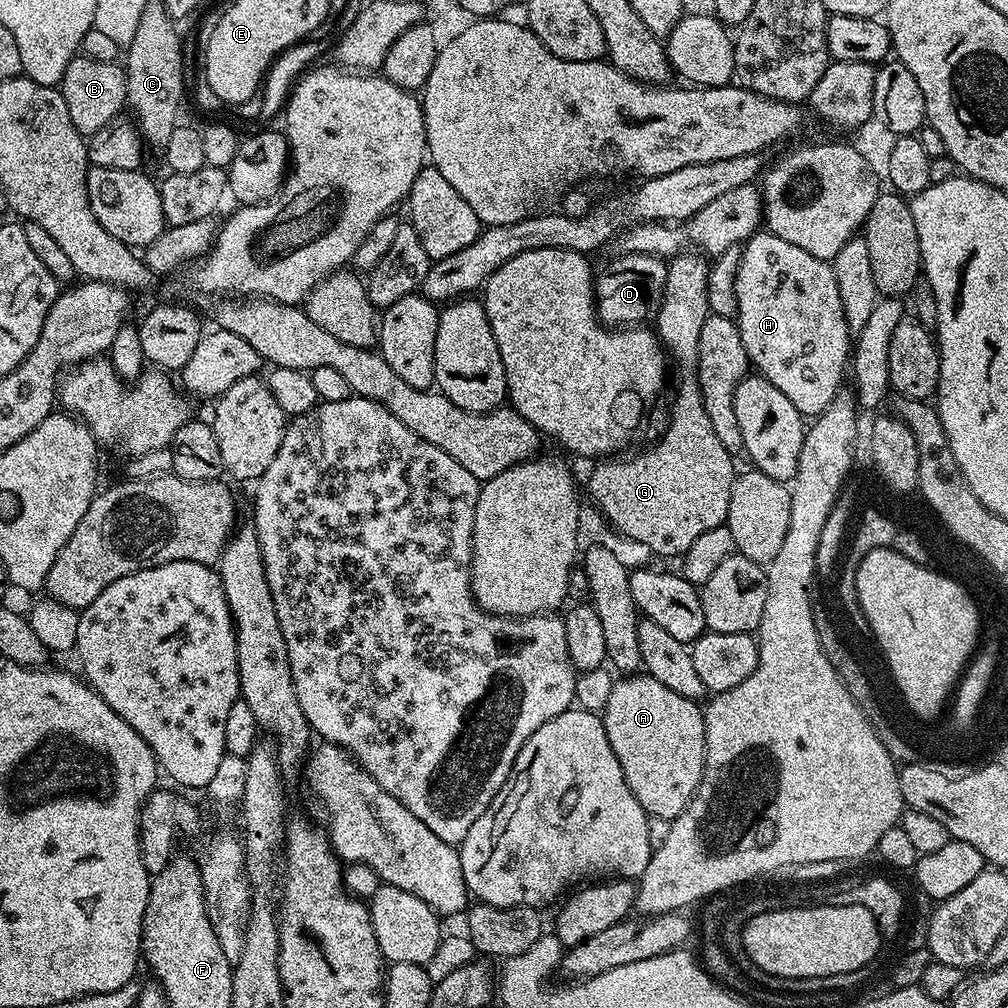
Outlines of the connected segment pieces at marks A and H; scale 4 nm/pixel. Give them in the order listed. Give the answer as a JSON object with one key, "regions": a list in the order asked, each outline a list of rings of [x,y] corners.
{"regions":[[[[628,674],[613,683],[609,701],[606,702],[602,711],[602,719],[606,730],[606,738],[610,738],[610,746],[622,766],[622,774],[626,778],[634,798],[638,798],[638,802],[649,816],[666,818],[670,822],[675,820],[676,816],[682,814],[682,810],[691,804],[692,796],[696,793],[696,788],[700,785],[700,779],[704,773],[706,738],[704,737],[704,714],[701,705],[690,698],[682,698],[682,694],[674,694],[674,690],[670,690],[670,686],[662,686],[662,682],[658,682],[658,678],[647,674]]],[[[767,230],[751,236],[743,249],[736,283],[738,314],[735,321],[740,326],[742,346],[746,346],[751,367],[778,386],[778,390],[794,402],[801,416],[820,416],[841,391],[840,383],[846,380],[850,349],[854,344],[846,326],[846,314],[842,310],[842,298],[838,295],[832,265],[822,258],[814,258],[814,254],[806,254],[802,246],[794,246],[794,242],[786,242],[786,238],[778,238]]]]}

